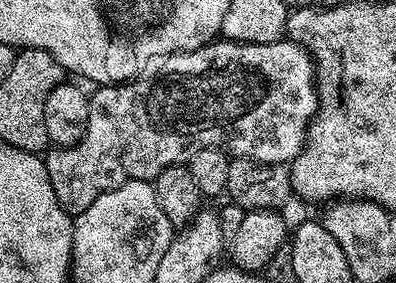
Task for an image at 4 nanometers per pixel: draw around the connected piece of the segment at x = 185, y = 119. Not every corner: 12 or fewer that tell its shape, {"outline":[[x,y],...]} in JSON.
{"outline":[[217,39],[168,81],[101,85],[46,153],[78,214],[276,113],[291,163],[320,105],[291,39]]}

